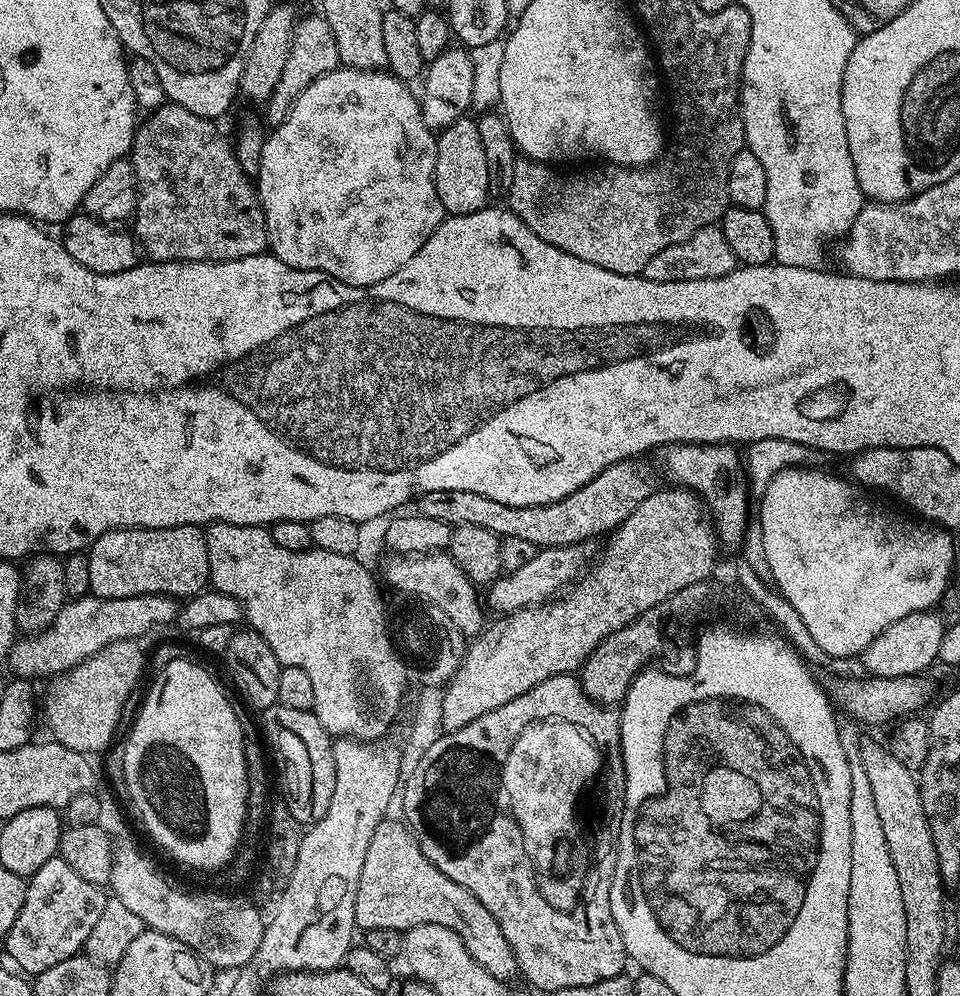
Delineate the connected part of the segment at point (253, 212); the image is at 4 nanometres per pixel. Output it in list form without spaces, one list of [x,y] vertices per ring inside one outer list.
[[[165,102],[161,108],[155,109],[148,121],[141,123],[136,130],[136,136],[132,139],[130,159],[132,169],[136,175],[136,214],[134,217],[134,235],[142,249],[143,255],[149,261],[174,262],[175,260],[241,260],[258,256],[269,251],[268,231],[266,230],[266,218],[260,205],[260,193],[257,192],[253,177],[247,176],[242,170],[234,151],[234,144],[219,132],[217,121],[207,120],[198,114],[190,114],[182,106]]]

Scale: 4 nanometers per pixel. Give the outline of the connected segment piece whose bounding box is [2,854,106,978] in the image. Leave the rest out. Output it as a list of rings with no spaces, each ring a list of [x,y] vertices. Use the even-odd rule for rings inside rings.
[[[58,854],[50,858],[50,862],[45,862],[32,876],[27,877],[27,882],[26,906],[22,906],[22,914],[18,922],[14,922],[14,930],[10,930],[10,934],[3,937],[2,944],[8,951],[9,958],[17,964],[13,965],[21,973],[35,978],[38,974],[50,970],[50,966],[58,966],[58,962],[66,962],[66,958],[81,955],[86,938],[90,938],[90,930],[94,930],[98,917],[102,915],[106,892],[101,885],[86,882],[86,878],[77,874],[71,868],[70,862],[66,862]]]

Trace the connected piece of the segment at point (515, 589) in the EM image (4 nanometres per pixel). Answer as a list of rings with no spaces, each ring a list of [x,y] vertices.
[[[586,543],[539,549],[534,554],[534,558],[526,562],[526,566],[521,566],[518,570],[501,575],[492,581],[487,589],[488,596],[486,592],[487,607],[491,611],[493,608],[496,614],[507,614],[517,612],[520,608],[549,603],[584,575],[593,559],[592,548],[591,543]]]

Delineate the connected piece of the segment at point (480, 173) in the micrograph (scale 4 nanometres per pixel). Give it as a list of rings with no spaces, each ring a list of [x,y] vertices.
[[[465,118],[454,122],[436,136],[436,165],[434,178],[438,198],[449,216],[465,216],[489,207],[490,179],[486,166],[485,149],[478,134],[477,121]]]

